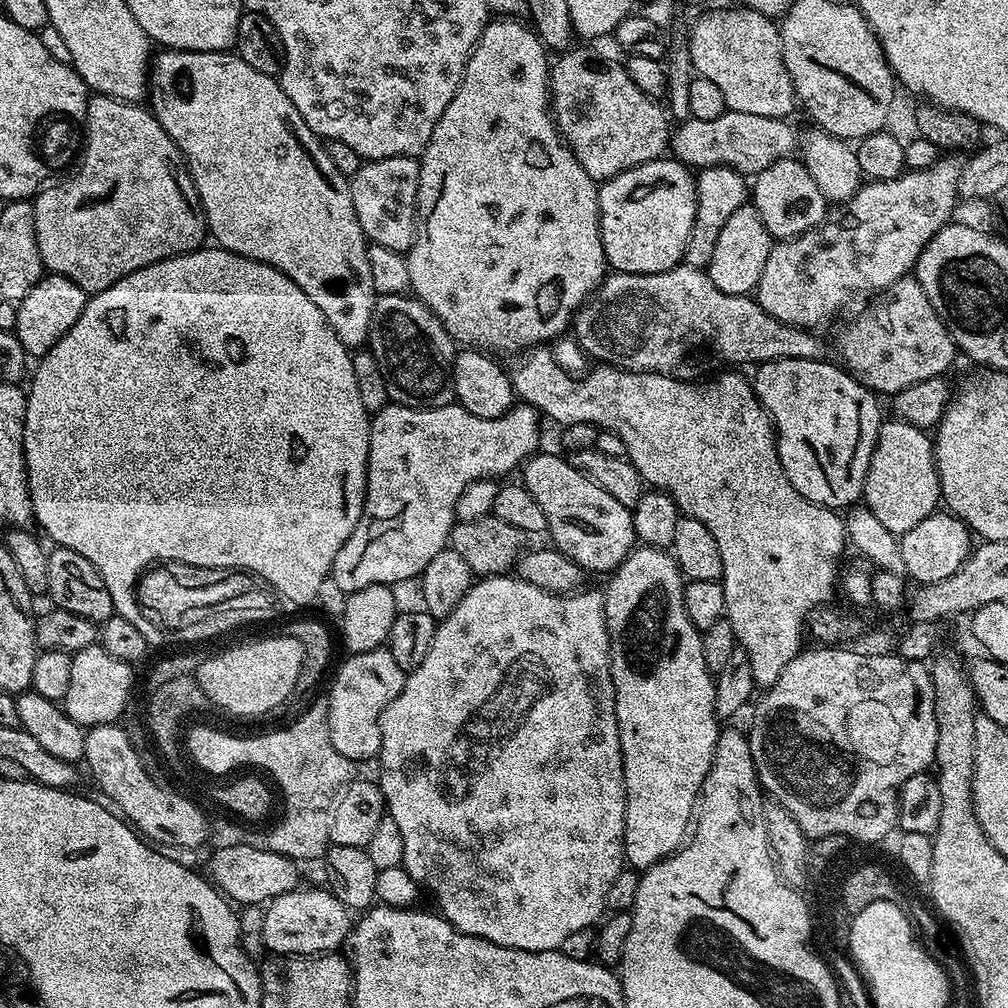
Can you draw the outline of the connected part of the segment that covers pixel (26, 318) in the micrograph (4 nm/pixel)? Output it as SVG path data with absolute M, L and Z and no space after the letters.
M46 274L16 304L16 327L14 329L18 342L22 342L24 351L29 357L39 358L48 353L51 348L78 322L82 310L86 306L89 293L82 290L82 286L75 284L70 278Z

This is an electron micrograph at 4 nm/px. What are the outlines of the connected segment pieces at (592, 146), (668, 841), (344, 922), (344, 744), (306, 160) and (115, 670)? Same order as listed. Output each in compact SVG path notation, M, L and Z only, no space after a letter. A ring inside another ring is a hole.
M576 46L557 60L551 65L548 81L552 119L592 180L613 180L634 166L665 155L670 144L668 116L653 97L642 94L630 82L630 74L619 59L599 60Z
M647 546L633 547L622 563L607 577L608 588L604 593L604 617L608 627L608 653L612 655L612 681L614 682L614 698L616 699L616 721L618 722L618 738L624 763L624 858L633 869L643 870L654 866L659 860L665 860L685 843L698 808L700 788L704 785L706 774L712 765L716 743L722 731L722 724L715 712L714 674L706 666L706 658L702 655L702 633L690 622L690 614L686 614L684 601L684 585L680 567L671 551Z
M297 887L295 892L273 896L264 908L264 947L278 956L319 956L345 947L354 923L353 913L327 887Z
M387 647L366 650L365 652L353 652L347 657L349 660L336 672L332 680L332 689L326 693L328 702L328 729L330 730L330 742L334 742L334 750L342 754L347 760L359 762L379 757L380 754L380 719L386 710L386 706L402 690L406 679L406 673L398 662L394 662L394 654L390 654Z
M160 50L155 53L150 64L150 111L156 121L170 134L170 138L184 155L184 162L188 166L188 173L192 176L194 186L198 190L200 205L204 207L204 218L208 222L208 231L211 239L227 252L269 264L274 270L286 274L290 282L294 282L326 314L326 322L338 334L338 338L349 350L359 349L368 343L368 331L372 321L372 311L378 299L374 288L374 278L371 277L370 262L368 261L368 247L362 226L356 217L354 202L352 201L352 186L349 177L343 176L334 166L327 147L322 143L321 137L314 135L310 126L298 114L294 102L286 98L280 89L279 79L275 76L258 74L254 66L246 66L246 62L235 51L227 52L178 52L175 50Z
M99 643L86 646L86 650L78 650L72 658L70 686L62 701L65 714L85 730L100 724L117 723L124 715L129 698L128 690L134 684L132 672L133 665L114 658Z

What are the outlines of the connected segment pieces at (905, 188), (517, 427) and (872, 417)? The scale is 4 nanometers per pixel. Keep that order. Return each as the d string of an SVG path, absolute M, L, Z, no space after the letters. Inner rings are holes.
M944 154L926 169L901 172L897 180L868 180L852 196L841 220L825 222L819 228L803 232L792 240L773 243L770 258L762 266L762 278L754 293L765 312L796 327L818 328L859 296L880 294L915 269L922 250L953 219L956 200L961 199L960 175L964 160L956 154Z
M455 402L441 408L407 408L404 404L387 403L380 412L371 417L368 425L370 442L368 443L368 485L364 491L364 512L358 518L358 526L354 526L350 538L346 538L342 550L338 550L338 558L334 558L330 573L331 580L338 582L339 588L347 593L357 592L371 584L397 586L396 584L402 583L403 580L414 579L415 581L430 565L430 560L440 551L449 547L452 525L457 523L456 503L458 502L458 494L462 494L462 490L466 486L470 486L470 482L475 480L504 478L500 476L514 471L515 468L517 471L524 461L537 455L538 449L541 447L541 445L539 446L540 423L542 423L540 413L532 405L523 402L517 403L506 414L502 414L498 418L478 418L478 414L470 414L470 410L460 407Z
M827 359L768 360L755 369L760 404L772 417L776 449L786 478L810 502L848 510L864 495L864 479L882 423L877 393Z

